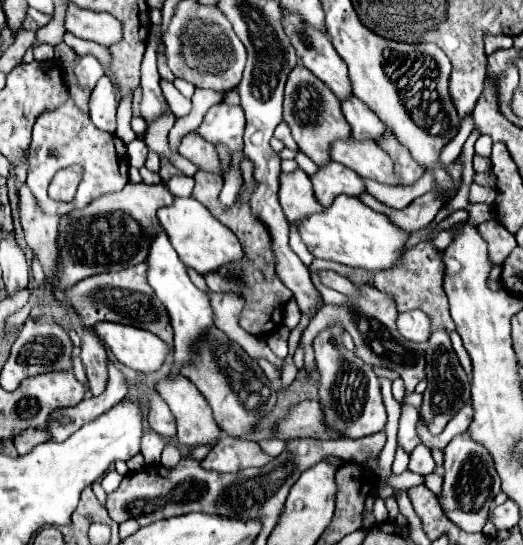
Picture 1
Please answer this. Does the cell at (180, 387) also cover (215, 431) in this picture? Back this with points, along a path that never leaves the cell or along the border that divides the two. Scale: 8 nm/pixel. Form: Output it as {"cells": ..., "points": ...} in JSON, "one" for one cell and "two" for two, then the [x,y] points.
{"cells":"one","points":[[194,409]]}

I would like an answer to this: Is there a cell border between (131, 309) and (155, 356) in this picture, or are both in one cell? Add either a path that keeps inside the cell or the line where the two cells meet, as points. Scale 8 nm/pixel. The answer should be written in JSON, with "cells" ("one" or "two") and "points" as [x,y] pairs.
{"cells":"two","points":[[94,327],[95,324],[104,321],[126,324],[127,326],[148,330],[169,345]]}

